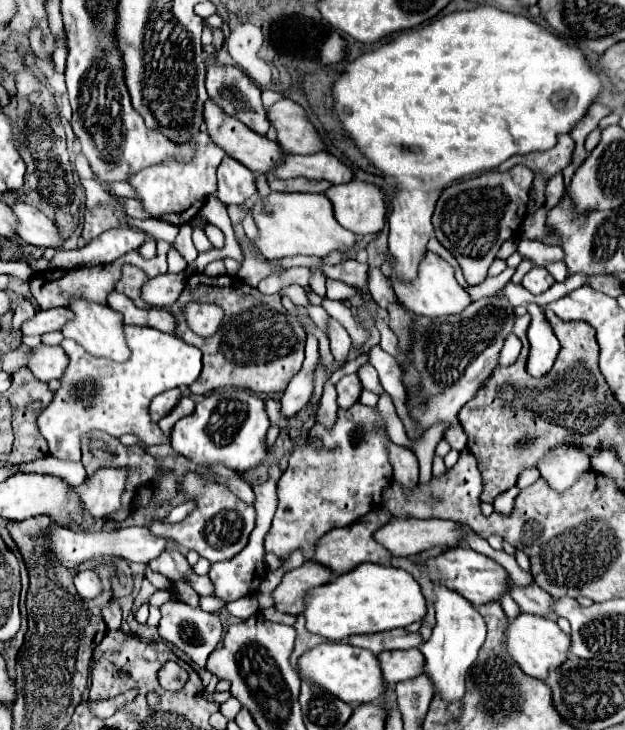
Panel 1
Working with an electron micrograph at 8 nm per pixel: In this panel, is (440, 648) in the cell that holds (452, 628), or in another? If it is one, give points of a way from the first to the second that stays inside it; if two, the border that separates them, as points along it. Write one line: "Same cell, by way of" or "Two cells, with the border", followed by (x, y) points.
Same cell, by way of (440, 633)

